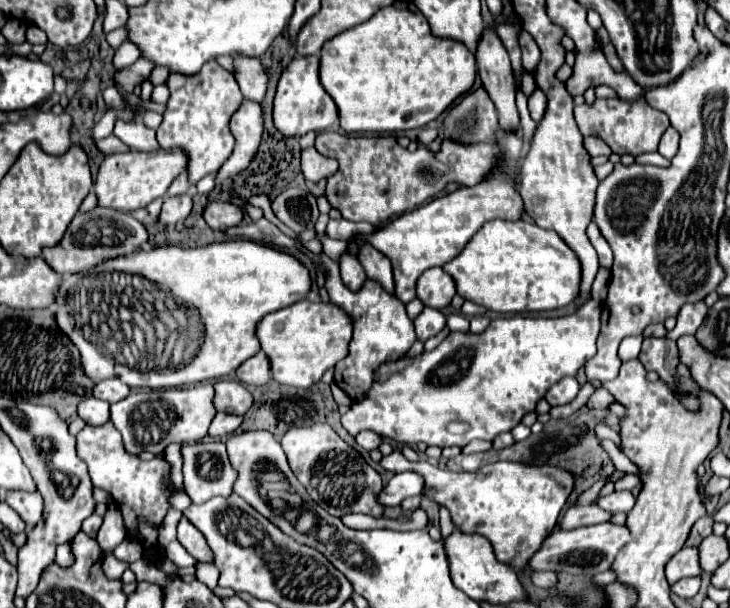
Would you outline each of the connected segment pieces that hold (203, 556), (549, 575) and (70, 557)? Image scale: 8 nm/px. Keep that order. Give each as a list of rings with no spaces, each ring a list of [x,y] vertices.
[[[186,518],[178,522],[178,540],[196,560],[202,560],[202,562],[214,560],[214,554],[210,554],[210,546],[206,546],[206,538],[202,538],[202,534],[198,534],[198,530],[190,526]]]
[[[538,572],[538,574],[532,574],[532,582],[534,582],[538,588],[552,590],[552,588],[556,588],[556,584],[558,584],[558,576],[556,576],[554,572]]]
[[[62,544],[56,548],[56,559],[60,566],[71,566],[74,562],[74,555],[71,552],[70,544]]]

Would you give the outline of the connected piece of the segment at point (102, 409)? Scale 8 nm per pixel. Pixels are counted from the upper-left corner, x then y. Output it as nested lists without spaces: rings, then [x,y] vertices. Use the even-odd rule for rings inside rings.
[[[86,398],[80,402],[78,406],[78,414],[80,418],[84,418],[90,426],[100,426],[100,424],[106,424],[110,420],[110,404],[104,402],[104,400],[98,400],[98,398]]]

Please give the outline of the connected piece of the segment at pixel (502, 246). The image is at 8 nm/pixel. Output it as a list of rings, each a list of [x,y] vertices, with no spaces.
[[[526,220],[486,222],[444,270],[456,280],[460,296],[492,312],[564,308],[578,298],[582,278],[580,260],[574,250],[554,230],[544,230]]]

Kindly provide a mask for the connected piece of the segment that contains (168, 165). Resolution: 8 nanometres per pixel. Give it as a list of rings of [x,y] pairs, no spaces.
[[[156,150],[156,152],[126,152],[110,154],[104,158],[94,192],[100,206],[132,212],[136,208],[146,208],[152,200],[162,198],[172,184],[172,180],[182,174],[188,166],[188,156],[184,150]]]

